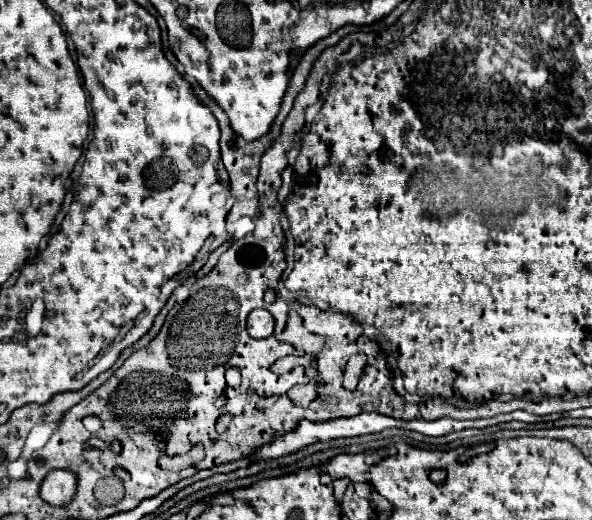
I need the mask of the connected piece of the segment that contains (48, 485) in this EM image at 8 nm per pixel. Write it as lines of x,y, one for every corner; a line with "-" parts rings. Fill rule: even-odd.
52,470
42,482
40,492
46,502
70,502
74,494
74,476
68,470

